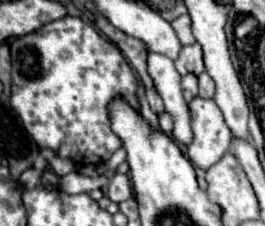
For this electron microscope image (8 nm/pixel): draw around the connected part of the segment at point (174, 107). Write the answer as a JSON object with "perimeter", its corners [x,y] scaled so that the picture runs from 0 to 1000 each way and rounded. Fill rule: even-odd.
{"perimeter":[[[562,230],[562,327],[585,363],[585,389],[600,425],[623,451],[623,496],[645,504],[660,566],[653,566],[653,619],[668,637],[713,637],[728,619],[721,549],[713,549],[713,478],[683,407],[683,336],[630,248]]]}

